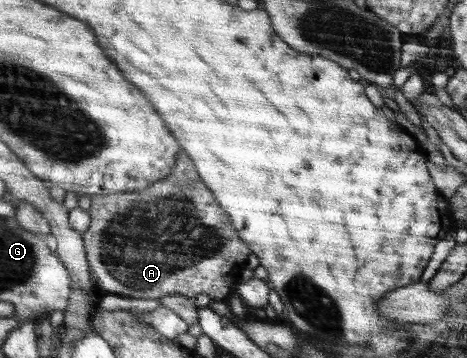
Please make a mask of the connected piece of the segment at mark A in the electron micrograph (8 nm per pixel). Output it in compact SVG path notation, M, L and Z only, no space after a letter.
M182 151L182 157L177 157L176 167L168 178L161 179L153 185L140 191L122 194L110 195L92 195L90 208L87 210L91 218L90 226L86 232L81 234L85 236L86 255L89 255L90 267L93 267L95 278L98 279L98 287L104 292L118 295L126 295L135 299L160 299L166 295L184 295L194 299L200 294L206 294L212 301L229 298L236 291L240 282L241 274L247 267L246 261L250 257L251 249L242 241L236 233L236 229L230 225L230 217L218 207L217 197L210 192L204 181L198 176L197 169L194 167L193 160Z

